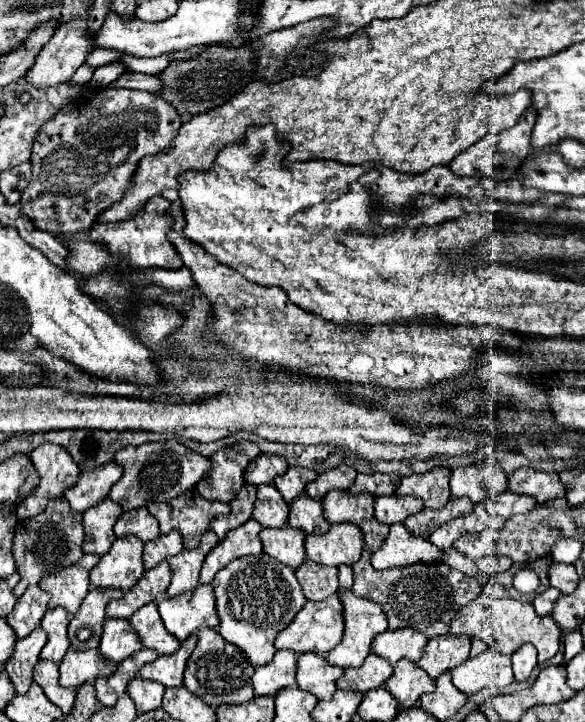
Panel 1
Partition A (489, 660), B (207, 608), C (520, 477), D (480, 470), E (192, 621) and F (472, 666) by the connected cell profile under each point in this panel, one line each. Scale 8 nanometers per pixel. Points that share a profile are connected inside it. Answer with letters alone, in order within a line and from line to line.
A F
B E
C
D

